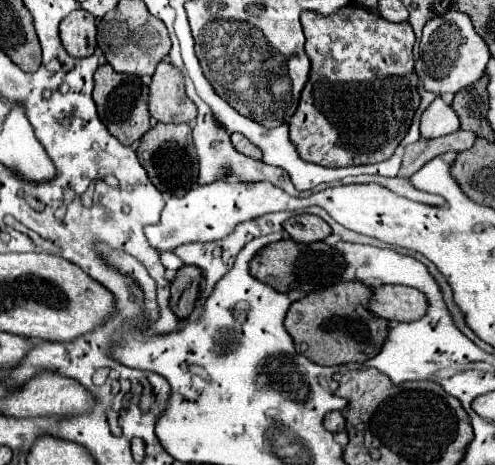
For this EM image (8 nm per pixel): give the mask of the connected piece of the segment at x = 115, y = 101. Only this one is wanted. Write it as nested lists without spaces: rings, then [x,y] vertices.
[[[103,64],[95,72],[95,90],[93,100],[97,104],[97,112],[101,122],[107,126],[107,130],[125,146],[133,146],[141,140],[141,136],[151,128],[151,116],[149,116],[149,88],[143,86],[141,78],[113,72],[109,64]]]

